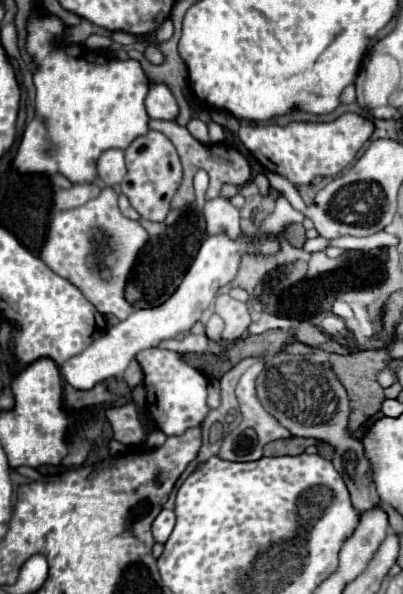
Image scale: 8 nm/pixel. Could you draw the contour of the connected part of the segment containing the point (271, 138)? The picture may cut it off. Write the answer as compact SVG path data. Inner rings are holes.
M345 113L329 123L289 123L287 127L279 125L257 125L249 127L247 121L241 121L239 139L255 155L255 159L269 171L275 171L287 177L291 183L311 183L315 177L331 179L343 171L357 155L361 145L373 133L373 123L357 113Z

